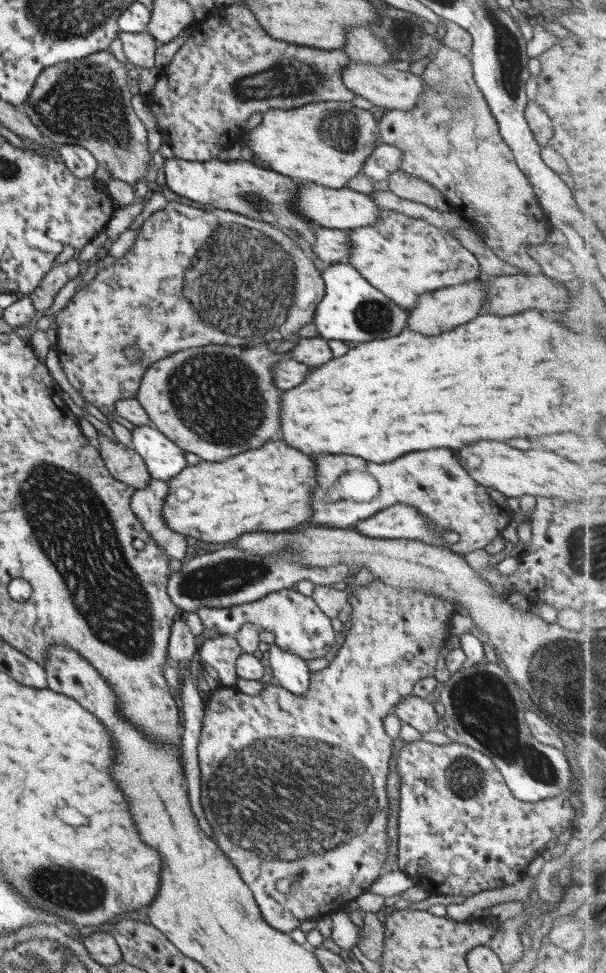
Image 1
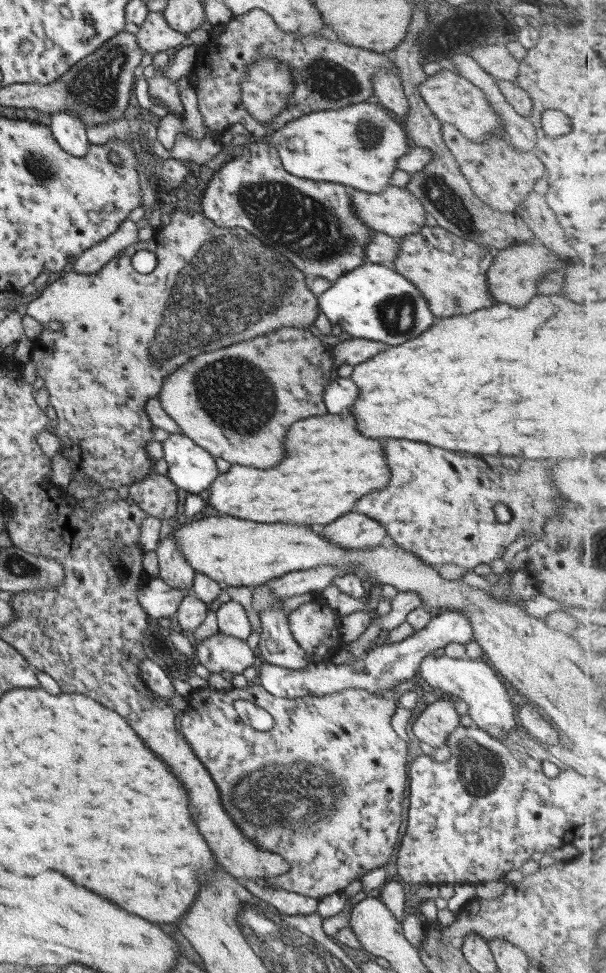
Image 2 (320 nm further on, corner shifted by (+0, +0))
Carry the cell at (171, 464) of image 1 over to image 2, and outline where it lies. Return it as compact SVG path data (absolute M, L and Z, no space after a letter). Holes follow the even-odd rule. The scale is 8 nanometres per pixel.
M170 433L161 444L168 480L176 489L197 495L207 490L217 478L219 472L214 456L183 433Z

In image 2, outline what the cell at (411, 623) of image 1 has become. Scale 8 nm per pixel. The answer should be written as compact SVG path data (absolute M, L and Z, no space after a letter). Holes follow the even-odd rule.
M256 682L249 683L249 686L245 689L235 689L235 688L227 688L227 690L223 691L215 691L211 688L205 687L200 688L199 690L192 690L191 694L189 694L186 699L186 708L181 712L181 718L179 718L179 734L183 737L183 740L191 746L191 751L193 751L193 755L201 762L201 765L205 768L210 774L210 777L215 782L215 786L219 790L219 796L221 796L221 804L225 806L225 810L227 810L227 814L231 816L231 820L235 820L235 826L239 827L239 830L247 836L247 838L251 839L251 842L254 842L260 849L265 849L266 851L275 853L280 857L284 858L284 861L288 862L288 870L285 870L281 874L277 874L275 877L266 877L261 878L258 883L264 885L264 883L268 884L269 887L273 887L274 889L283 889L289 892L294 892L297 894L301 894L307 897L320 898L322 896L328 895L329 893L337 893L339 891L343 891L343 888L349 884L352 880L356 880L357 876L362 876L365 873L373 870L373 868L381 867L388 861L388 858L393 852L393 844L395 844L395 840L399 838L399 824L401 822L401 799L403 794L403 790L405 790L405 782L407 782L407 776L405 775L405 766L407 764L407 760L405 760L407 755L407 743L396 736L395 732L391 729L390 726L390 718L395 712L395 701L393 700L393 690L389 689L387 692L383 692L383 695L373 695L370 691L365 689L343 689L339 692L331 692L329 695L320 695L320 696L303 696L300 698L293 699L285 699L285 698L277 698L271 697L269 692L265 691L260 685ZM248 701L252 703L254 706L266 710L266 712L272 717L273 725L269 731L265 733L259 733L258 731L253 731L247 725L244 725L238 718L235 717L235 705L237 702Z

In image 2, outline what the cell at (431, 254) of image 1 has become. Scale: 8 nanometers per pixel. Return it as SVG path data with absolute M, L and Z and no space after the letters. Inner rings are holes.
M424 225L415 234L396 241L399 253L389 267L419 290L432 316L447 318L469 314L495 303L485 288L485 273L494 261L494 255L486 248L459 238L438 225Z

